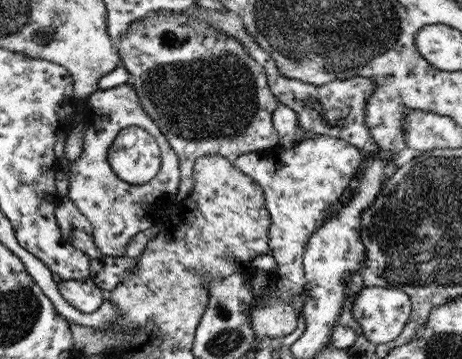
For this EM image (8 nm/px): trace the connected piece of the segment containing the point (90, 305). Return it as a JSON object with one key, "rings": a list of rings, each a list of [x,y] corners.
{"rings":[[[92,277],[84,281],[62,280],[58,283],[58,290],[70,305],[85,313],[100,309],[106,294]]]}

